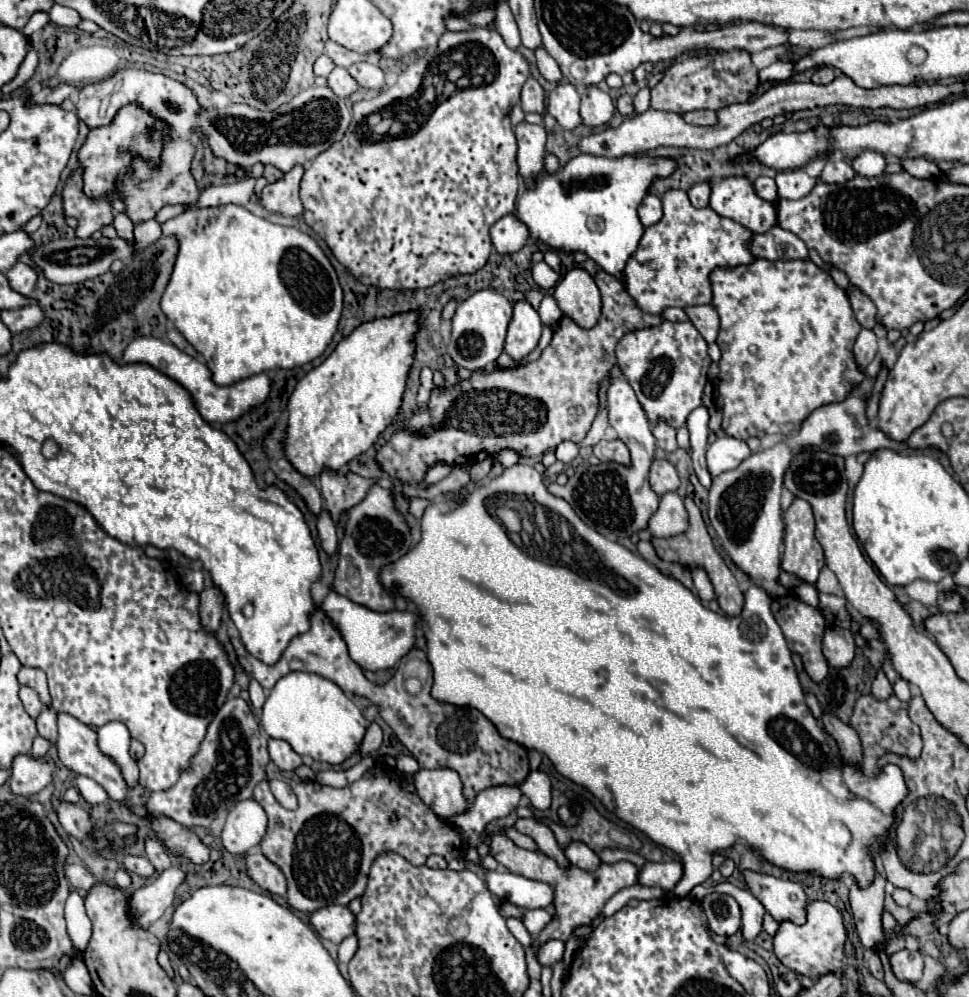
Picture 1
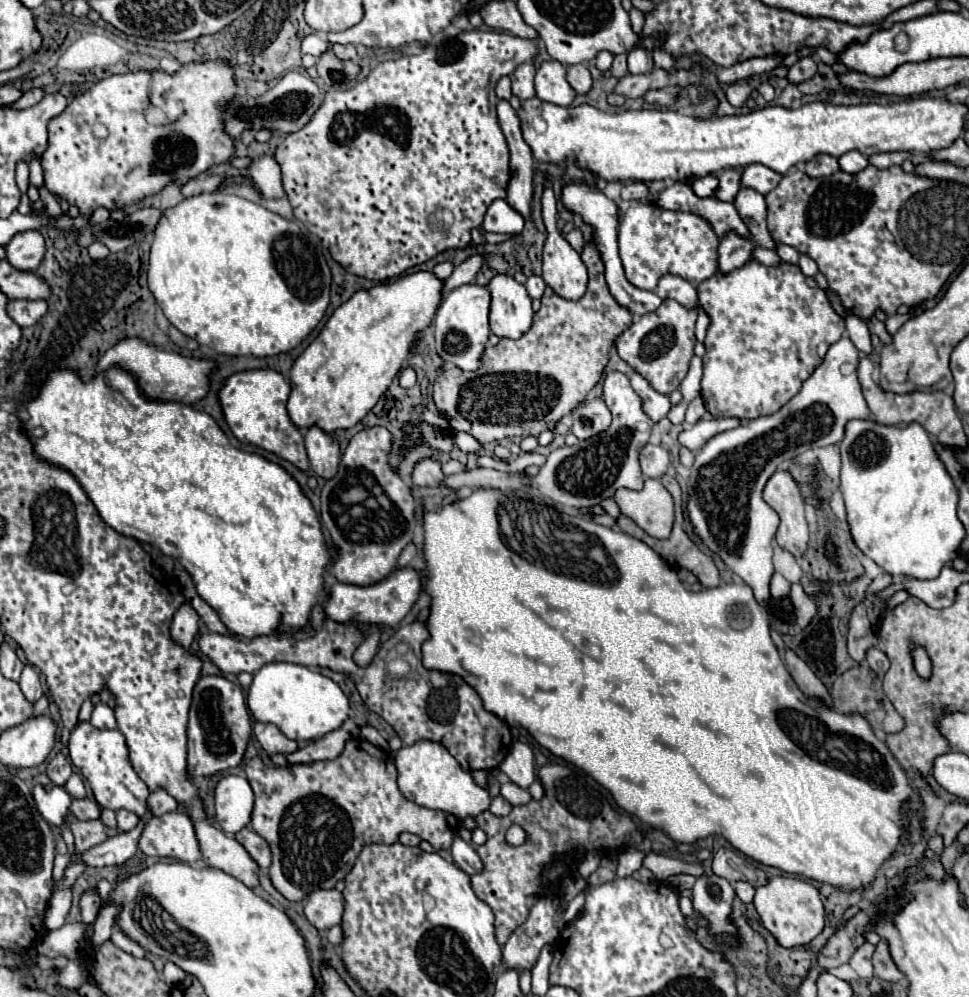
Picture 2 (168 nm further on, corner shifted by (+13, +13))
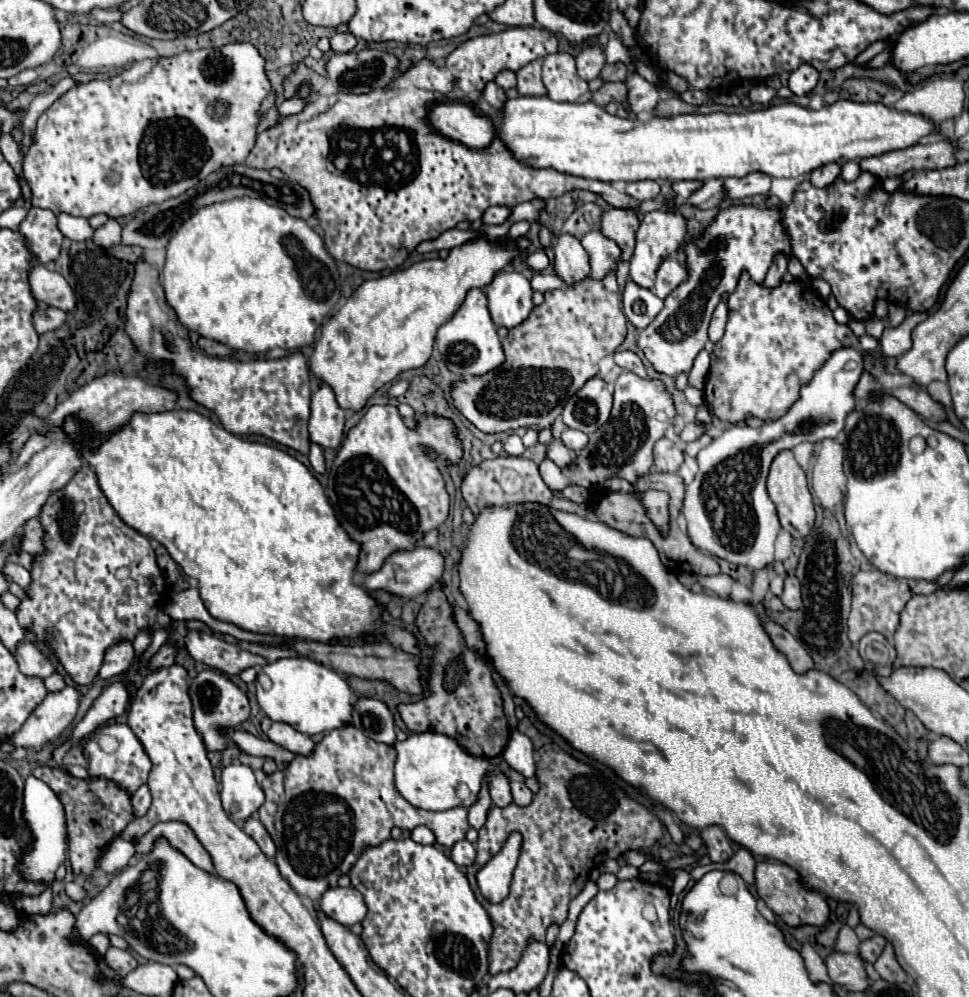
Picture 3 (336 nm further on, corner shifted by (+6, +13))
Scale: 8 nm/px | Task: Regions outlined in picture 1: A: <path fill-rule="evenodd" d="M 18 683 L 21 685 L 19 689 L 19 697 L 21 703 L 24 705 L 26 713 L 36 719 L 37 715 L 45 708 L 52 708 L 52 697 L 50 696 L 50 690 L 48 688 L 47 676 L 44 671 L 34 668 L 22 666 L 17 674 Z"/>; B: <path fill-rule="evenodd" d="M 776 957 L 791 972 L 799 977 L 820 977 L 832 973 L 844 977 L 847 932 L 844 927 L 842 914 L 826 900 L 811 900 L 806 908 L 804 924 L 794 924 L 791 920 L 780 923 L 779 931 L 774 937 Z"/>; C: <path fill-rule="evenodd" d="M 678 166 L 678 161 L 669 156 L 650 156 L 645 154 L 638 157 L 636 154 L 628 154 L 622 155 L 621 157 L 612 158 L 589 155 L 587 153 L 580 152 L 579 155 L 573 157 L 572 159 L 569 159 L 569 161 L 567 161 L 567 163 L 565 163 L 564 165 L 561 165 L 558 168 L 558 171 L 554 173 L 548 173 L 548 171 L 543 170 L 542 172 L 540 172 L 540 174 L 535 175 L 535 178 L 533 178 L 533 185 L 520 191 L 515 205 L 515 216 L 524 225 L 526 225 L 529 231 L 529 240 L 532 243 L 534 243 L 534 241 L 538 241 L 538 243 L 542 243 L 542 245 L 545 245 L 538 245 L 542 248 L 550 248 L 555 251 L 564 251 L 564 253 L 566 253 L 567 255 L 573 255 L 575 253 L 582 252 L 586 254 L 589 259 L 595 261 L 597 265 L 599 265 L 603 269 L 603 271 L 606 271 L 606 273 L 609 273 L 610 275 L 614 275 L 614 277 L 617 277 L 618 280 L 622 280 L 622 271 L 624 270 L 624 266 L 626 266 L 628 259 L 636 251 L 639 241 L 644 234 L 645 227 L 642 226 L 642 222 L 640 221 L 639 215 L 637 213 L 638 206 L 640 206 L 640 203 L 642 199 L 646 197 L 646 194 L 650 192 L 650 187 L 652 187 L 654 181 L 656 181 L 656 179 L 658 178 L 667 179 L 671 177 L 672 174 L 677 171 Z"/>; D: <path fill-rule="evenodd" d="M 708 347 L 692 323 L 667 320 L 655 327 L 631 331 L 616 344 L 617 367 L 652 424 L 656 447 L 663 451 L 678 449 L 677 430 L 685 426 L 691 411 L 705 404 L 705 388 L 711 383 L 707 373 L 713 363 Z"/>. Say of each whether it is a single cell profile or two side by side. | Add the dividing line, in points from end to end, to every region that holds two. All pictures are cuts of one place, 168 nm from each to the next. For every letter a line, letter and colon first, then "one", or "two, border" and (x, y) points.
A: two, border (21, 686), (29, 686), (45, 707)
B: one
C: one
D: two, border (652, 425), (659, 419), (663, 419), (677, 429)

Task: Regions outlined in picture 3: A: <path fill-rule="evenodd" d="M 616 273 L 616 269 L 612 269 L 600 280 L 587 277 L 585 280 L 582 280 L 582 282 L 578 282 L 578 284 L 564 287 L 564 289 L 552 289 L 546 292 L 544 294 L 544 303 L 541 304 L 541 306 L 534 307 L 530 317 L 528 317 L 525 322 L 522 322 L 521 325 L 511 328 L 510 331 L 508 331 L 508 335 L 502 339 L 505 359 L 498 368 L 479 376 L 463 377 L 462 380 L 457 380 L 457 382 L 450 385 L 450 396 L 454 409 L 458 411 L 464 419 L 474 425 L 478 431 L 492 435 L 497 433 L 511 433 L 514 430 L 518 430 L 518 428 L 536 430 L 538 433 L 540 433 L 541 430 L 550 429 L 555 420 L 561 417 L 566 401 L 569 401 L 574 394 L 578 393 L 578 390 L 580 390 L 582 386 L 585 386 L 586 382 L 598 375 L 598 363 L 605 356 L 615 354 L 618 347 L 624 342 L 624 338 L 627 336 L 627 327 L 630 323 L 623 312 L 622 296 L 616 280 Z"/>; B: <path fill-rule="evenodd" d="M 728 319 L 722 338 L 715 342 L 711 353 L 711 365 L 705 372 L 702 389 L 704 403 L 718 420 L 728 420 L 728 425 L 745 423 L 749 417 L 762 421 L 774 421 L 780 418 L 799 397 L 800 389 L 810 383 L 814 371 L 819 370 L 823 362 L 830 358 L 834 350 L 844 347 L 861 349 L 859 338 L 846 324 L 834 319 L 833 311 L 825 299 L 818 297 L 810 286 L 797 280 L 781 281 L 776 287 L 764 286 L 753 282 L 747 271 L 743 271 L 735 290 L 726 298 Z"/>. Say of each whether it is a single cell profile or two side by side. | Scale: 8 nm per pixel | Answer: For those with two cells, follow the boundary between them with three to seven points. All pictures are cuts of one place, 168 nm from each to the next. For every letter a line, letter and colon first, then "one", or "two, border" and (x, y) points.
A: one
B: one

